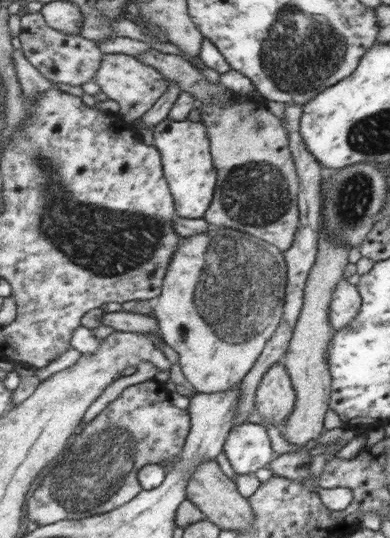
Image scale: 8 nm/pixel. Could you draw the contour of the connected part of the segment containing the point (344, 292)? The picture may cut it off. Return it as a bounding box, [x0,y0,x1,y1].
[329,281,362,332]

